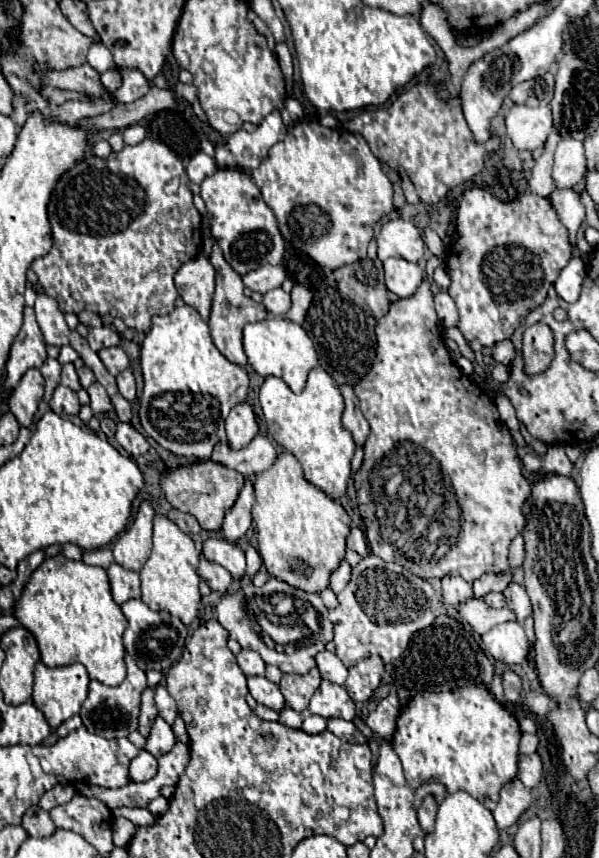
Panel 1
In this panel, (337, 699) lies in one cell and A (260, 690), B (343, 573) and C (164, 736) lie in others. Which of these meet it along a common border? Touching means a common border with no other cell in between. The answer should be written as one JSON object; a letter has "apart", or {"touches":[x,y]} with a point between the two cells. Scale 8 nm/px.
{"A":"apart","B":"apart","C":"apart"}

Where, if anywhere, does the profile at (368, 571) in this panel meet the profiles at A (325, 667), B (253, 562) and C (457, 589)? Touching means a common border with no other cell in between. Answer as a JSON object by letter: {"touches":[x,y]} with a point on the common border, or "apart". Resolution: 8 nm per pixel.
{"A":{"touches":[341,660]},"B":"apart","C":{"touches":[441,599]}}

